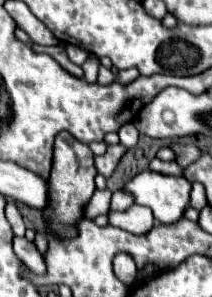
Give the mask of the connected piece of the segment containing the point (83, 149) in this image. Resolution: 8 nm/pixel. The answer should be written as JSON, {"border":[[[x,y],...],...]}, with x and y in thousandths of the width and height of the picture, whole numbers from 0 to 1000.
{"border":[[[288,441],[259,461],[259,488],[250,488],[250,569],[241,569],[241,650],[231,650],[231,697],[203,710],[241,744],[241,764],[278,785],[278,798],[344,798],[354,785],[354,751],[373,737],[392,737],[392,697],[401,684],[429,670],[439,643],[448,643],[448,603],[458,569],[439,556],[439,515],[429,502],[344,468],[344,455]]]}

